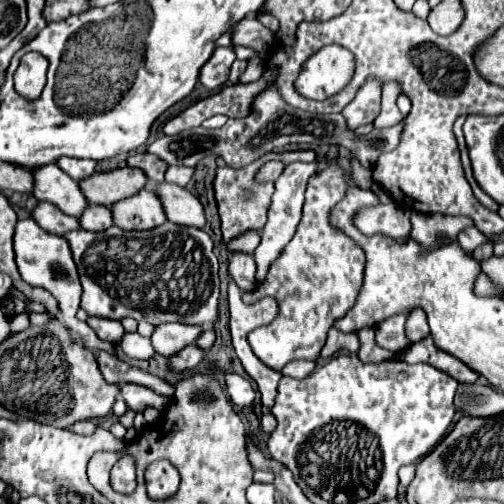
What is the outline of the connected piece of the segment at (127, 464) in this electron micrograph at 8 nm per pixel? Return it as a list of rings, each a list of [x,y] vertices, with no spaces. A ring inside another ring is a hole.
[[[125,455],[111,469],[111,487],[119,493],[131,493],[131,491],[135,491],[135,485],[137,485],[135,461],[131,461],[129,455]]]

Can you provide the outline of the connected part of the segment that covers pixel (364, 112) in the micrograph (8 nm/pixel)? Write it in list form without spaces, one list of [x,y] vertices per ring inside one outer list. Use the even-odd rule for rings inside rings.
[[[369,77],[357,91],[355,99],[343,109],[343,115],[347,119],[347,125],[351,129],[357,129],[359,125],[373,123],[375,117],[381,111],[381,81],[375,77]]]

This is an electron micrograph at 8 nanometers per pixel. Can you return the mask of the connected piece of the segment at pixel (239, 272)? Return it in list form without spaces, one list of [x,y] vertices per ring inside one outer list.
[[[229,253],[229,275],[241,287],[241,291],[255,289],[255,259],[249,253]]]

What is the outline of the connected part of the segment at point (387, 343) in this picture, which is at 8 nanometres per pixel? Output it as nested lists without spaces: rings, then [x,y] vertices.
[[[395,315],[395,317],[387,319],[387,323],[381,323],[375,329],[377,345],[381,345],[383,349],[393,351],[393,353],[405,351],[411,345],[411,341],[405,335],[405,321],[407,321],[405,315]]]

